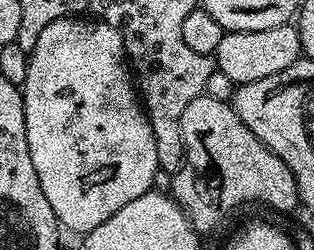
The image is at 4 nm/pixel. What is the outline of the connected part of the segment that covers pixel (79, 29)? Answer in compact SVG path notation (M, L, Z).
M60 16L55 22L43 26L43 34L39 34L39 42L35 42L29 53L27 78L23 85L25 98L25 125L27 126L27 146L31 150L31 162L35 162L35 174L39 174L39 186L43 186L43 194L47 194L47 202L51 202L51 210L55 210L55 218L62 229L70 228L76 234L84 234L95 230L111 214L123 210L127 202L135 202L143 193L154 187L153 179L159 176L157 167L157 151L155 150L155 134L151 130L149 116L145 113L139 93L135 87L135 77L125 54L123 38L119 30L115 30L104 20L96 18L78 18L77 16Z

